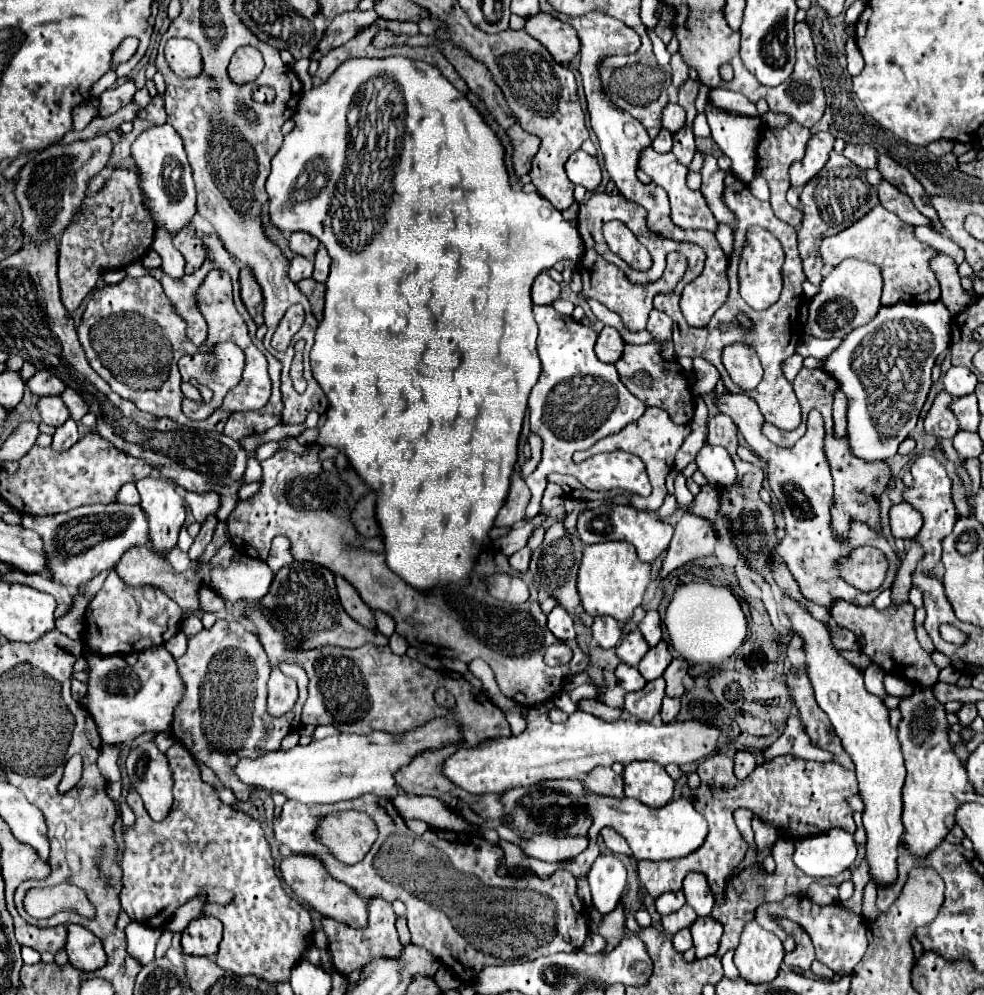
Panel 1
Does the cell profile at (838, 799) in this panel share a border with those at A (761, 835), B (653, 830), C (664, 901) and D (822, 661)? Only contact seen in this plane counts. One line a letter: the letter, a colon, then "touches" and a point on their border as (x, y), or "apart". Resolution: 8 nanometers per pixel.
A: touches (768, 824)
B: touches (693, 850)
C: touches (668, 892)
D: touches (856, 780)

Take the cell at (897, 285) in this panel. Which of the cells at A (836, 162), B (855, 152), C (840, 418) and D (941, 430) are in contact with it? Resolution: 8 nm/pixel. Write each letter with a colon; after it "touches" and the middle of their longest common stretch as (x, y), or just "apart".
A: touches (840, 231)
B: apart
C: apart
D: apart

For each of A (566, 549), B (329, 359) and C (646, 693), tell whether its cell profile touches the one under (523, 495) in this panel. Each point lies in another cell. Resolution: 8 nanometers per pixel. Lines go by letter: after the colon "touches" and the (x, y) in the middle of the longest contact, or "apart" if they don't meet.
A: apart
B: touches (506, 498)
C: apart

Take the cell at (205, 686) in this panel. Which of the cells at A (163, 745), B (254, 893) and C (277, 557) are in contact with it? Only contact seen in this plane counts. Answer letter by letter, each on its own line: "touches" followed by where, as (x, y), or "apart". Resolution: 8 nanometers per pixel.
A: touches (172, 734)
B: touches (188, 750)
C: apart

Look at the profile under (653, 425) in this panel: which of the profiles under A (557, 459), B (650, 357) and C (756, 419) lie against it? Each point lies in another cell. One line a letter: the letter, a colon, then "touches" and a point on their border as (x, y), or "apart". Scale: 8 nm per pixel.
A: touches (627, 424)
B: touches (668, 415)
C: apart

